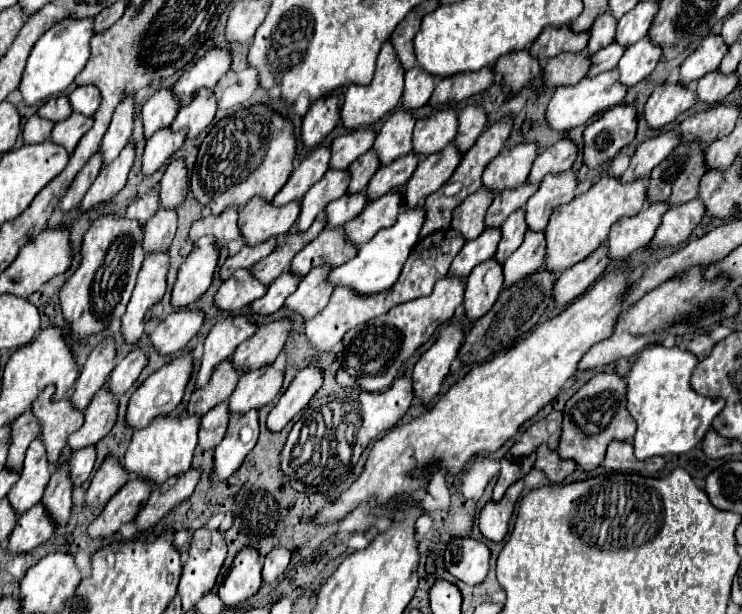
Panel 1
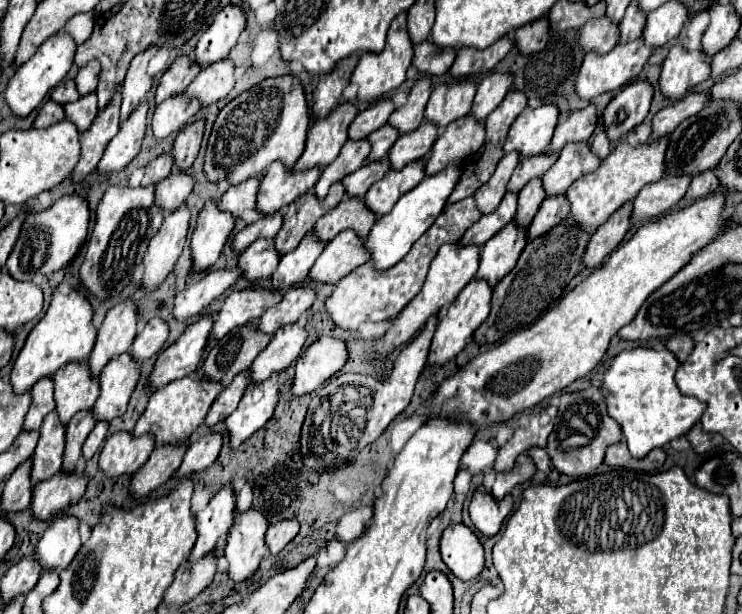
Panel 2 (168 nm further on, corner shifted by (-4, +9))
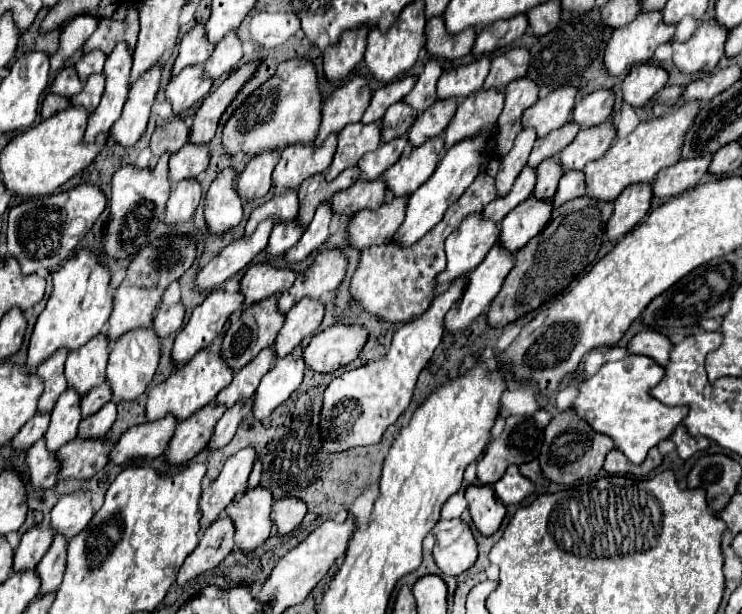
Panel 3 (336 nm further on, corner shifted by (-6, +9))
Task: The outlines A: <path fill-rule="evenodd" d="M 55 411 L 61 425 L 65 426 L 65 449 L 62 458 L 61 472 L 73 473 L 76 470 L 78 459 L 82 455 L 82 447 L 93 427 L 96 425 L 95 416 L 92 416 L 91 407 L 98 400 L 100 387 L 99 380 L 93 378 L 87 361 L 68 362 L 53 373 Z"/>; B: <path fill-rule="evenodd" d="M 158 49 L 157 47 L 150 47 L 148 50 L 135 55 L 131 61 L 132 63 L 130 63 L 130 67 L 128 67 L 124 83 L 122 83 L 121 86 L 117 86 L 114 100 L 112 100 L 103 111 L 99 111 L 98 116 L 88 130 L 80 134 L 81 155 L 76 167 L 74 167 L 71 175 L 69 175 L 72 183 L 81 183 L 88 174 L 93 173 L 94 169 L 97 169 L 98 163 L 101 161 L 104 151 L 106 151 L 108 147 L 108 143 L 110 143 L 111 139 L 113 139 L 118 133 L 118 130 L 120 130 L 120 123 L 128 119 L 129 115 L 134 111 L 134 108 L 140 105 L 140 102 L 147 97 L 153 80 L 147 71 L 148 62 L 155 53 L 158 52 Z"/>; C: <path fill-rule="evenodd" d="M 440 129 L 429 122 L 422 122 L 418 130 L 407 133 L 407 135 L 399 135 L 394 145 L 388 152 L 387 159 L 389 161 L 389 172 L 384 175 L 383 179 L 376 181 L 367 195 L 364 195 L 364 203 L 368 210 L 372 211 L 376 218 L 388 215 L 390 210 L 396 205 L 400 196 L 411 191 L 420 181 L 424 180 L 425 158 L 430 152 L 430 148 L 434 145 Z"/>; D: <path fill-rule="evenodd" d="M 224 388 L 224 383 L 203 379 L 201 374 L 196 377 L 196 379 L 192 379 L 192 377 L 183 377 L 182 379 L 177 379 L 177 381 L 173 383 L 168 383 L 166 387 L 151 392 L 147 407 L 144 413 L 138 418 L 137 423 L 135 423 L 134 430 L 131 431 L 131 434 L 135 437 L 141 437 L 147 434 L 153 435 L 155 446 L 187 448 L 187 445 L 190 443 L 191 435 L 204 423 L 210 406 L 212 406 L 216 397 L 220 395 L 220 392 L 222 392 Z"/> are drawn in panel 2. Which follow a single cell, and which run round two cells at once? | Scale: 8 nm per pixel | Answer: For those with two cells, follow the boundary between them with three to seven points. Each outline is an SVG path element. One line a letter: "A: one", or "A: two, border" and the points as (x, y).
A: two, border (90, 410), (80, 410), (66, 426)
B: two, border (121, 86), (120, 108), (118, 111), (118, 120), (120, 122)
C: two, border (424, 160), (409, 161), (400, 170), (389, 171)
D: one

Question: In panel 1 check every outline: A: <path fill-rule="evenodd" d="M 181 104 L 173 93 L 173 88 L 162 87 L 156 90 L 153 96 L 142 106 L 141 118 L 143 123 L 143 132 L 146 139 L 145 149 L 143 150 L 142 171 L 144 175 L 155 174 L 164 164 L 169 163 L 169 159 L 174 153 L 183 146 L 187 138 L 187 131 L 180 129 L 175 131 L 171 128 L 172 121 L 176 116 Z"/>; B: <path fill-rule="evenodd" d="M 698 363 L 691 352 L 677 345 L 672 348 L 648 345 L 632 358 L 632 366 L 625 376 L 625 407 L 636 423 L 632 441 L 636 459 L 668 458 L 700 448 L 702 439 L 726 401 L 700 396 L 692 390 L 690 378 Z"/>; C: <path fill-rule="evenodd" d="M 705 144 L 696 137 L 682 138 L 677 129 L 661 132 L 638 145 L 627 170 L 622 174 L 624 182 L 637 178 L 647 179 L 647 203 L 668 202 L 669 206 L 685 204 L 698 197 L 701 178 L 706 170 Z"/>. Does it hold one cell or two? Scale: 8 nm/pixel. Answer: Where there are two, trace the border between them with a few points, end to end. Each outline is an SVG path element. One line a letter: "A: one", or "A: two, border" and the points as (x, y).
A: two, border (170, 127), (160, 127), (146, 139)
B: one
C: two, border (682, 138), (651, 170), (648, 177)

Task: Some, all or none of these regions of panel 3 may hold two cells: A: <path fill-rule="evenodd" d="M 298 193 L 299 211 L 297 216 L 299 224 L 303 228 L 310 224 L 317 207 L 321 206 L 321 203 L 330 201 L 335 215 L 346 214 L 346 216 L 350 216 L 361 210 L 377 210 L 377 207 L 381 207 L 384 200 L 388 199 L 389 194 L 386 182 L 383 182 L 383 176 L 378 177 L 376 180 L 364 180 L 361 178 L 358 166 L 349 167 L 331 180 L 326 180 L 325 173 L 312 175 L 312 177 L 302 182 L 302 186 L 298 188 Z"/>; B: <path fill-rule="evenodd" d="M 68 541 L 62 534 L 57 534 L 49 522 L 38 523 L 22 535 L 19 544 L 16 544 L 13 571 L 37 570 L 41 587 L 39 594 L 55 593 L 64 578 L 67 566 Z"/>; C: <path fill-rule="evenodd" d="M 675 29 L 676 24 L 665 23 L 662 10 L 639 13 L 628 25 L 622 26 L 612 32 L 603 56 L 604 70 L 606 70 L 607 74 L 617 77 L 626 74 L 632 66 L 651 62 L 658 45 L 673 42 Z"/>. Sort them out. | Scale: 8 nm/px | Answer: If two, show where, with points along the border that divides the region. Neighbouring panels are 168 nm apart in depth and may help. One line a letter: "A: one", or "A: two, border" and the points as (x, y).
A: two, border (361, 178), (358, 178), (348, 187), (337, 192), (330, 200)
B: two, border (56, 533), (46, 551), (35, 569)
C: one

